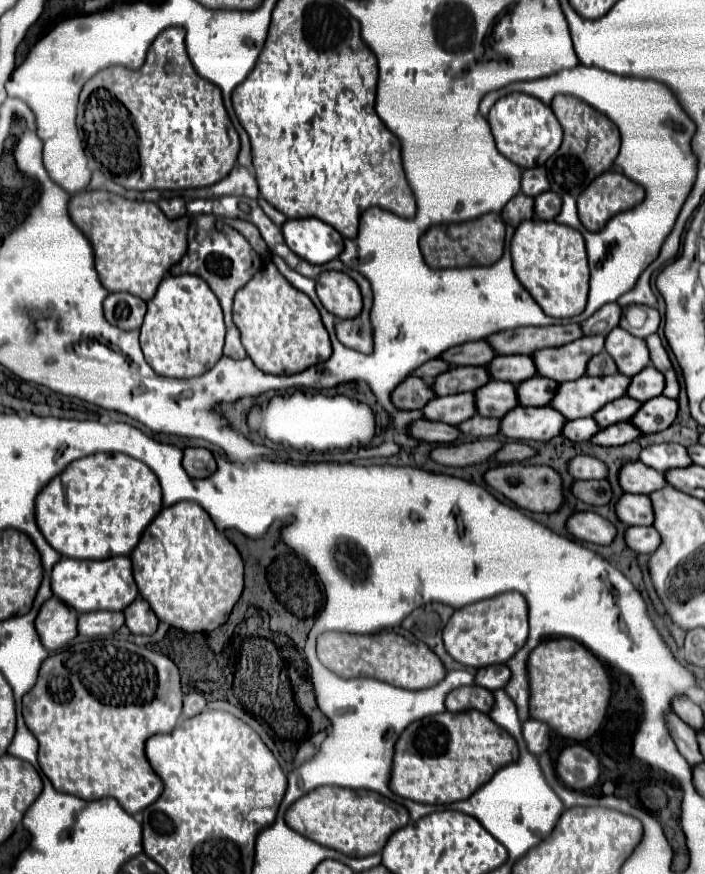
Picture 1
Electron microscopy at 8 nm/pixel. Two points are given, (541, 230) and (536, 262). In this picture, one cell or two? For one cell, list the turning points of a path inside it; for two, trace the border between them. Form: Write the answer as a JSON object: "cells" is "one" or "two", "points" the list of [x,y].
{"cells":"one","points":[[535,249]]}

